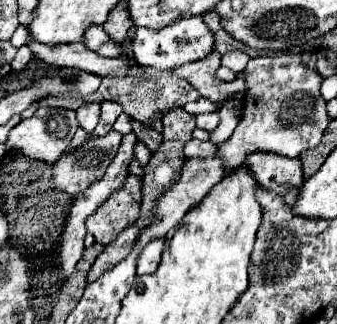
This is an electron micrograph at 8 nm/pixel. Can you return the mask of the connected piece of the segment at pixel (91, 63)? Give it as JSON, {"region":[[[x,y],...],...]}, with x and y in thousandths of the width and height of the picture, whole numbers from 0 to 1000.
{"region":[[[80,108],[74,133],[104,176],[134,188],[139,201],[163,207],[199,207],[217,219],[258,219],[282,231],[359,231],[359,225],[389,225],[401,201],[383,201],[371,182],[323,182],[306,170],[288,170],[264,151],[252,151],[246,133],[199,133],[199,139],[134,139],[98,120],[98,108]]]}

